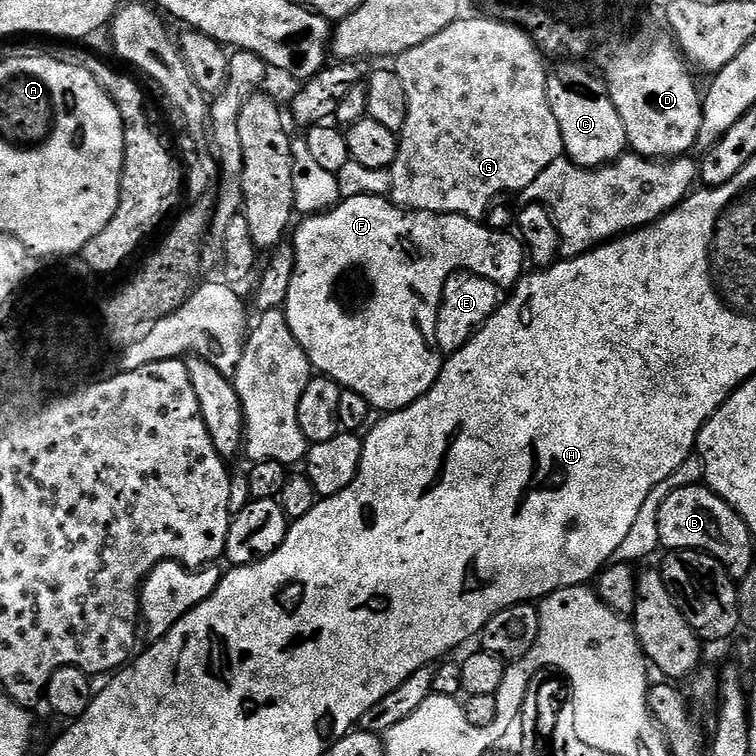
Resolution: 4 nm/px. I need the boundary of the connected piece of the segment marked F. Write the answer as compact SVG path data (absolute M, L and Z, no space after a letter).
M361 195L341 199L335 207L323 214L309 215L300 221L295 225L294 235L291 237L293 240L290 240L290 247L294 253L292 262L294 278L290 278L290 294L282 309L284 317L288 320L290 330L294 330L294 338L298 338L302 350L306 350L308 361L319 375L328 376L334 382L338 382L341 389L362 394L362 398L366 398L368 404L373 408L380 408L385 414L410 406L415 400L422 398L438 378L442 355L436 348L435 320L438 318L444 283L452 274L461 269L474 270L476 274L492 280L499 289L511 290L526 272L526 267L524 268L526 251L519 235L508 230L492 231L487 223L471 220L465 216L443 216L437 212L409 212L407 208L396 207L391 199L383 195Z

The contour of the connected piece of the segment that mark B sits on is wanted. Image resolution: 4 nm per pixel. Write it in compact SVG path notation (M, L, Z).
M693 482L674 490L662 510L658 510L658 538L660 548L696 548L700 552L709 552L718 563L723 564L732 579L739 582L754 566L752 544L754 537L746 522L717 492L700 482Z

